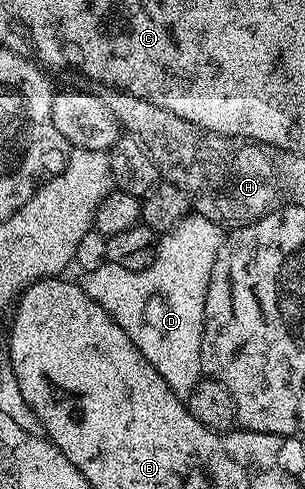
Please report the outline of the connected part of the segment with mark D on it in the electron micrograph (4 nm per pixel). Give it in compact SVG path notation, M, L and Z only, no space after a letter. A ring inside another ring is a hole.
M187 213L171 231L165 232L159 238L158 252L154 254L154 260L143 271L124 269L115 263L105 262L100 265L100 269L85 272L84 278L86 280L81 280L80 283L82 291L88 293L88 297L92 297L92 301L96 301L96 305L100 305L100 309L104 309L108 313L108 317L112 317L112 321L116 321L116 325L120 325L120 329L124 329L124 333L128 333L132 345L136 345L136 349L140 349L140 353L144 353L144 357L150 362L152 369L156 369L156 373L160 373L160 377L164 377L164 381L168 381L172 393L176 393L179 399L183 401L190 398L194 387L197 386L199 380L204 375L202 362L200 361L200 345L202 344L202 334L204 333L204 305L206 304L206 294L208 293L210 278L212 277L212 265L216 265L216 253L220 253L220 245L223 238L224 231L219 224L208 221L208 217L204 217L203 215Z

